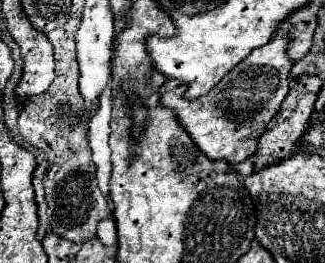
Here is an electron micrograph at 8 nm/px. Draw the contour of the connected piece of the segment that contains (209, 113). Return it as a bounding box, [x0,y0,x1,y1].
[161,31,293,165]

